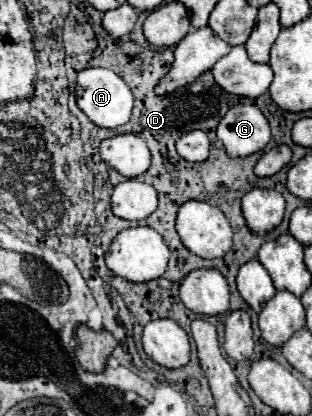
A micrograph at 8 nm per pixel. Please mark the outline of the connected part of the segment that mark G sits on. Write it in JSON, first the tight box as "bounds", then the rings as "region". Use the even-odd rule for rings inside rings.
{"bounds":[218,105,270,157],"region":[[[236,105],[218,123],[218,139],[230,157],[262,151],[270,141],[270,125],[256,105]]]}

